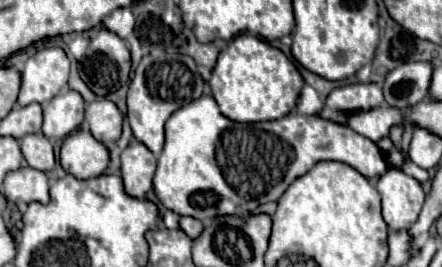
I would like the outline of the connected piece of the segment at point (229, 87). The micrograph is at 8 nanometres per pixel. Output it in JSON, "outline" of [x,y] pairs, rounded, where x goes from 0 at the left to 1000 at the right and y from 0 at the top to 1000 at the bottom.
{"outline":[[[536,131],[495,199],[473,318],[509,438],[536,461],[577,461],[636,446],[640,431],[658,423],[672,393],[686,288],[627,176],[613,176],[586,139]]]}

